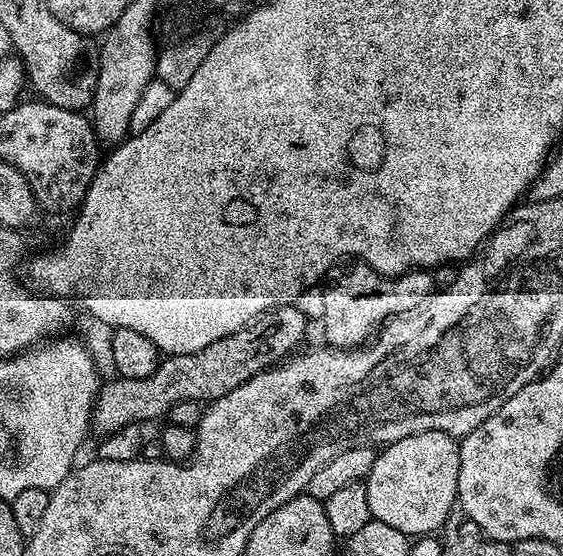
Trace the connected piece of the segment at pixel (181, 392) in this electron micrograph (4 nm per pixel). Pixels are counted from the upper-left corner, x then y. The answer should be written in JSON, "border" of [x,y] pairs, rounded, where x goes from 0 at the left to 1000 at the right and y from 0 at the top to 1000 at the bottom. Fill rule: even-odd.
{"border":[[[506,547],[490,558],[472,561],[453,572],[439,590],[405,601],[405,608],[391,608],[391,615],[377,615],[377,622],[362,622],[362,629],[348,629],[348,637],[320,637],[282,646],[281,664],[263,680],[201,680],[176,696],[163,719],[163,770],[174,781],[204,777],[229,763],[258,764],[259,755],[281,755],[300,750],[302,739],[314,725],[346,719],[378,723],[398,716],[419,694],[440,687],[455,673],[488,660],[510,646],[524,631],[522,624],[544,604],[547,579],[522,547]]]}

